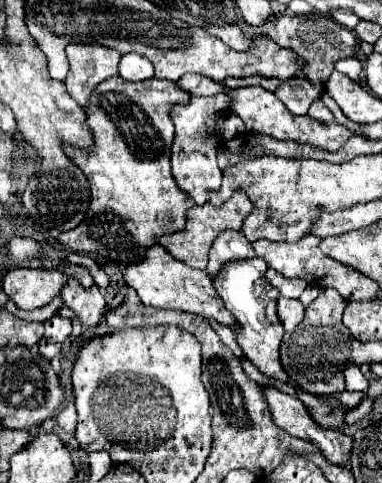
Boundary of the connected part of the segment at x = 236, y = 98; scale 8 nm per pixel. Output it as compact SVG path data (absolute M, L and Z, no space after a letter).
M245 86L245 88L237 88L231 92L231 110L241 116L241 120L247 126L247 132L253 134L267 134L273 136L277 140L297 140L301 144L315 144L321 150L327 152L337 152L351 136L353 132L347 130L345 126L331 122L317 122L311 116L293 116L285 104L281 104L281 100L277 100L277 96L269 90L263 90L261 86Z

